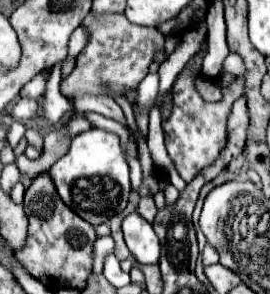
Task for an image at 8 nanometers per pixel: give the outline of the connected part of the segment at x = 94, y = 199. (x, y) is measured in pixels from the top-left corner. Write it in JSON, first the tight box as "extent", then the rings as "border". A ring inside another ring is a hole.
{"extent":[49,129,131,225],"border":[[[89,129],[87,133],[79,133],[79,137],[71,139],[69,151],[53,163],[49,169],[49,177],[61,197],[61,201],[71,207],[81,219],[91,225],[101,225],[109,221],[113,215],[127,207],[131,183],[129,183],[129,165],[123,159],[119,137],[105,129]]]}

